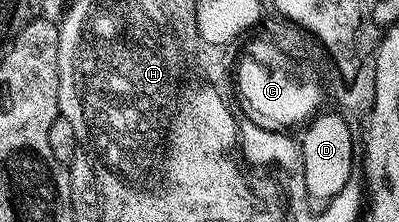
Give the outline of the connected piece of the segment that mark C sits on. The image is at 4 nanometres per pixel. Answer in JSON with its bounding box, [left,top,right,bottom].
[237,43,324,132]

